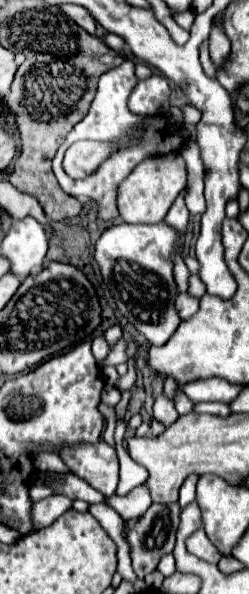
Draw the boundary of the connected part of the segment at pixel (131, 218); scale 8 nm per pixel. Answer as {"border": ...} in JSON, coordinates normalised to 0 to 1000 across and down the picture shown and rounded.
{"border":[[[635,263],[618,269],[586,269],[554,276],[490,313],[474,313],[474,354],[498,374],[522,377],[627,377],[659,370],[667,357],[699,343],[707,330],[739,316],[739,269],[731,263]]]}

